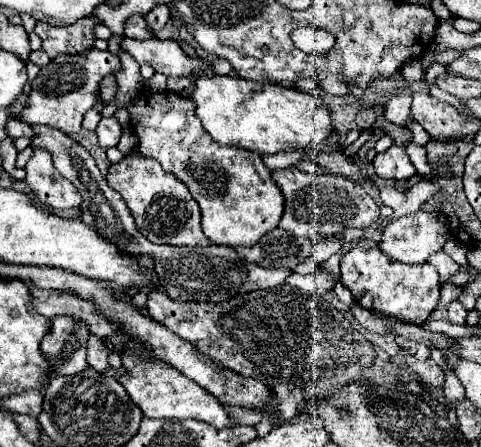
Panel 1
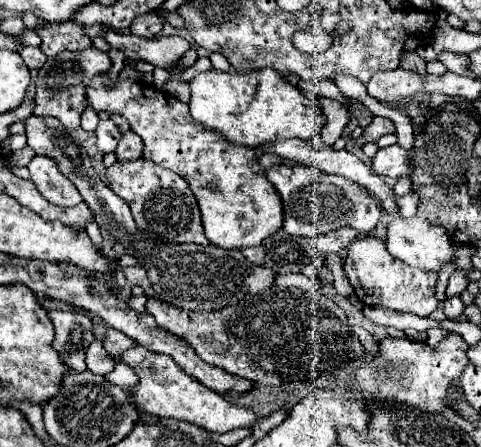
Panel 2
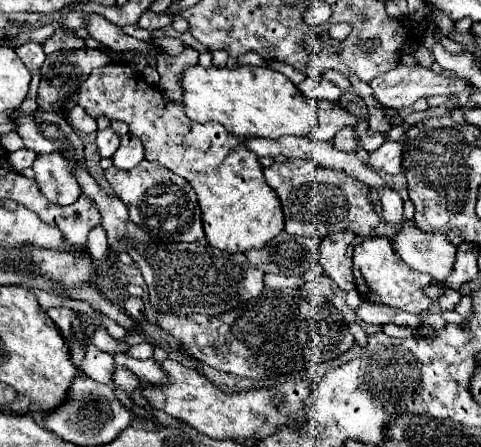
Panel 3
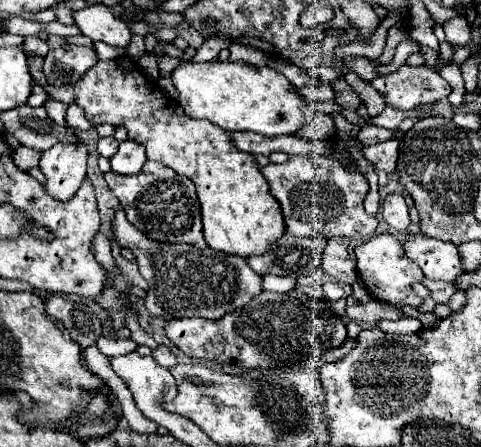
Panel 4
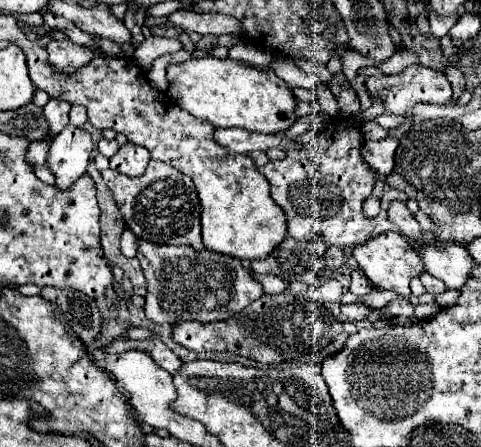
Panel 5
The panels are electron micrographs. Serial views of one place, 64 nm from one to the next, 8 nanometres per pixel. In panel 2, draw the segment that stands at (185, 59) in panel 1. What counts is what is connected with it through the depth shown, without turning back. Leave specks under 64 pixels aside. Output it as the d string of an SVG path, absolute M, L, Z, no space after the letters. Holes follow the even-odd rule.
M104 26L100 34L112 48L122 50L126 58L144 60L160 68L172 68L176 60L190 48L190 44L180 36L168 38L140 38L134 34L122 34Z

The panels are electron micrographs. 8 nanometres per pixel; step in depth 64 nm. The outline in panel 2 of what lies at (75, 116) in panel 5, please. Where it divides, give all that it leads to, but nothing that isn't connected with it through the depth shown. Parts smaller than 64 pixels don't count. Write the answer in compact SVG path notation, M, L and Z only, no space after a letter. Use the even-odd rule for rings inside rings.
M86 108L80 118L82 118L82 120L80 120L80 128L86 130L86 132L94 132L96 126L98 126L98 122L100 122L98 116L96 116L96 112L94 112L92 108Z

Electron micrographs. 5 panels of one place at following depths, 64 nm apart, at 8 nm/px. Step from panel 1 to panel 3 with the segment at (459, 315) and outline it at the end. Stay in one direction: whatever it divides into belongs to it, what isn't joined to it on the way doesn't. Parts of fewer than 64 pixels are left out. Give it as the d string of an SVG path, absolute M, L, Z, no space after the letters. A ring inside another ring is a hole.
M442 284L442 296L438 298L440 306L442 306L444 310L452 310L458 300L460 300L460 292L454 290L454 288L450 288L450 286L446 286L446 284Z

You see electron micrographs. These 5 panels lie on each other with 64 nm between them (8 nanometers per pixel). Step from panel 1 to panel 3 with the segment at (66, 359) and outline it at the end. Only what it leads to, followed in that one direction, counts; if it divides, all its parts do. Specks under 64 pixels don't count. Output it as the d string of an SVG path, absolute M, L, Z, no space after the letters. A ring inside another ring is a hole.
M48 308L46 314L56 322L56 326L60 328L62 336L66 338L70 352L72 352L72 362L76 366L80 366L86 346L92 344L92 336L96 332L96 324L88 314L80 314L76 310L70 308Z

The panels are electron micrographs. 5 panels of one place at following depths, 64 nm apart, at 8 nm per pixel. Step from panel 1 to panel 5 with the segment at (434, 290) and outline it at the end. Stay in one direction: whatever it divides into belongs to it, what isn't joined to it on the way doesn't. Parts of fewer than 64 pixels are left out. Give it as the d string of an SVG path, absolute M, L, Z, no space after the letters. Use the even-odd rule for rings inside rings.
M400 232L378 234L370 242L356 246L352 254L354 254L356 262L358 262L358 268L368 276L372 286L382 288L382 290L394 290L404 298L410 296L410 286L408 286L410 280L424 272L424 260L420 260L414 246Z

